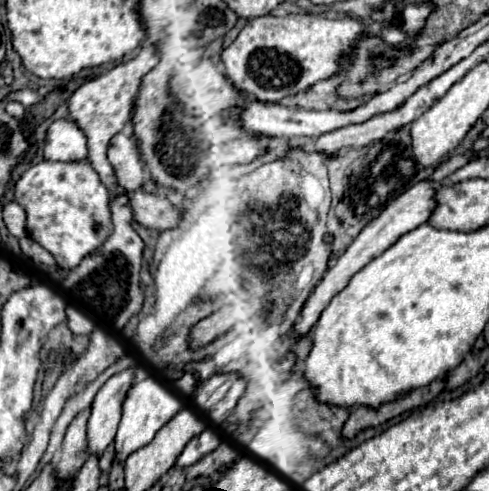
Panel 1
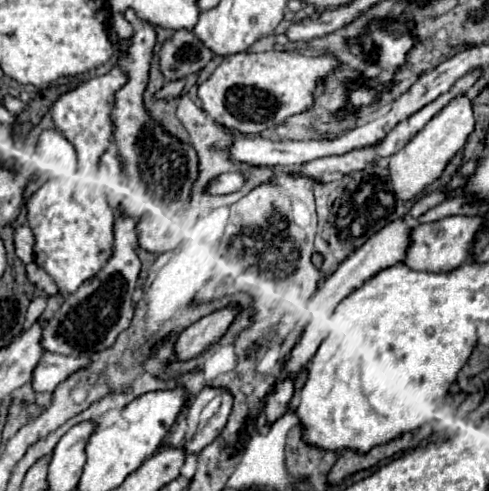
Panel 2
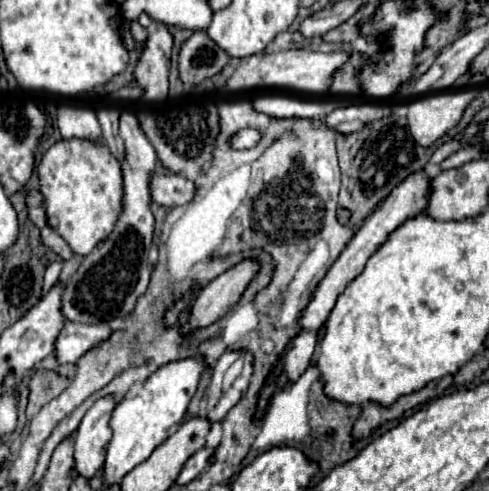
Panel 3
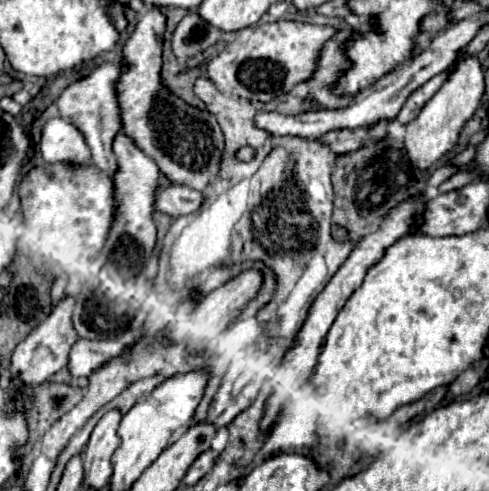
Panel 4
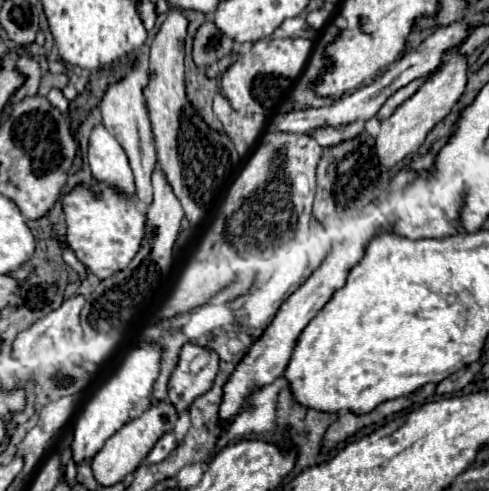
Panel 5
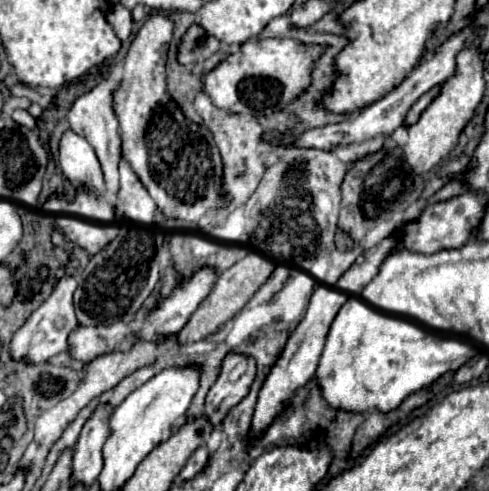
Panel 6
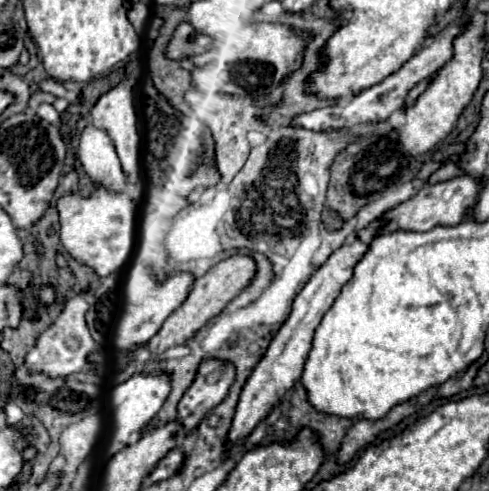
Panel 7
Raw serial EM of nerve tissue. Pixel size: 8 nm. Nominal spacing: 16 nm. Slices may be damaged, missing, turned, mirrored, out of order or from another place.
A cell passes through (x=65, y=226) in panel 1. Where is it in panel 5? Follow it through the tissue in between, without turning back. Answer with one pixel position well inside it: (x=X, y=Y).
(x=105, y=232)

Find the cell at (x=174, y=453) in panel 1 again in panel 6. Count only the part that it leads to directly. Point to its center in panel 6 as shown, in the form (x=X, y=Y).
(x=154, y=478)

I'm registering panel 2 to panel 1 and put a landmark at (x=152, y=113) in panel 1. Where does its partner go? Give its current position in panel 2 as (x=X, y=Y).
(x=133, y=133)

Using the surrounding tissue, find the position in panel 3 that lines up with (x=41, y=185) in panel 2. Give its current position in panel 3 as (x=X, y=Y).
(x=48, y=146)

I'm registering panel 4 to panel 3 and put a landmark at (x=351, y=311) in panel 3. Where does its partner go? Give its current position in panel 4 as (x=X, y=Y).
(x=351, y=323)

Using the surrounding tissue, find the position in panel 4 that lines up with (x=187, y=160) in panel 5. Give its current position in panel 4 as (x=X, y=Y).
(x=158, y=126)

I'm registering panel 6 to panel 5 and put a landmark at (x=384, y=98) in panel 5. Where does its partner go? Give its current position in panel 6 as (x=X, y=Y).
(x=406, y=106)

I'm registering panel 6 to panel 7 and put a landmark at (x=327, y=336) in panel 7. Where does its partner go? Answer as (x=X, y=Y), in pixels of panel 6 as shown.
(x=341, y=331)

